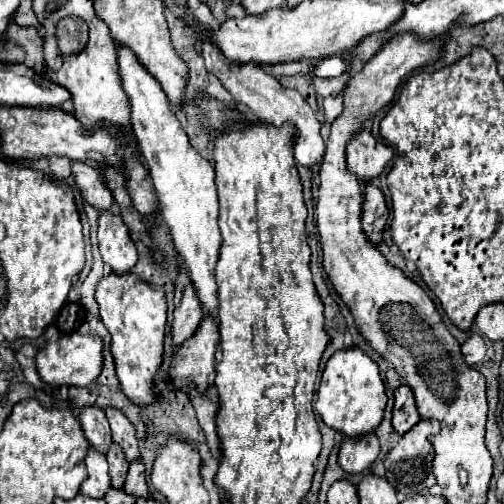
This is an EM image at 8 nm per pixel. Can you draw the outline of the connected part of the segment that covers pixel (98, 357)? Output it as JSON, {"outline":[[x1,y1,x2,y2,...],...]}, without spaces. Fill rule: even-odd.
{"outline":[[78,331,62,334,59,341,47,343,43,351,37,353,37,371,41,379,53,387,75,385,87,387,97,379,103,367,103,339,99,335,81,335]]}

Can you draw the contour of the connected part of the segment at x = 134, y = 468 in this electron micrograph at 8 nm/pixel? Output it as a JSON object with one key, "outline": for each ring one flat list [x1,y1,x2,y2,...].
{"outline":[[141,459,133,461,127,473,127,481,125,481,125,493,137,497,137,499,147,499,149,497,149,487,145,481,145,465,141,463]]}

